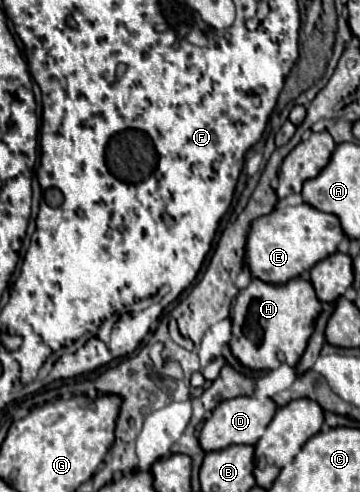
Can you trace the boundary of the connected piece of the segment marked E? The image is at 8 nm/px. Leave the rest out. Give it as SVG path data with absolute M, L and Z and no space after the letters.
M291 194L279 200L270 214L250 222L244 262L252 278L266 284L286 284L336 252L340 240L344 238L338 218L302 203L305 202L301 194Z

